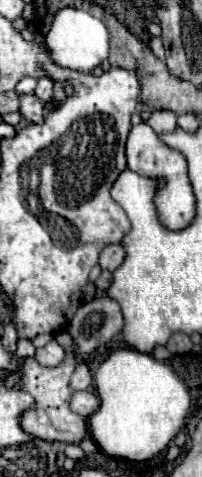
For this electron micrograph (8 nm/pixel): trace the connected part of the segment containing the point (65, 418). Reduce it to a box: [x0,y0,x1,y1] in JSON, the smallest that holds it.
[20,332,88,444]

